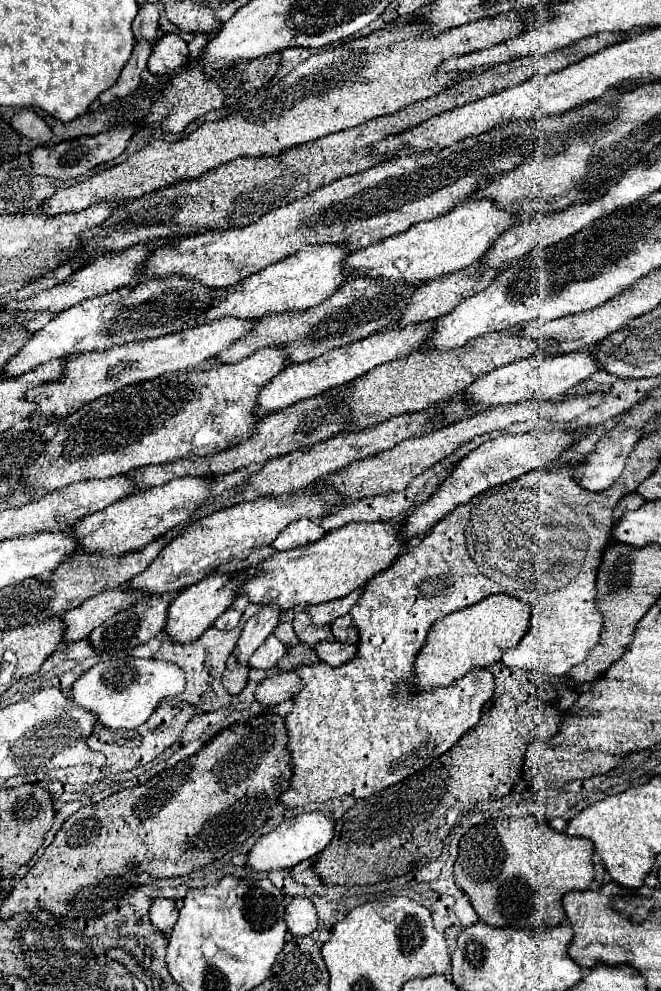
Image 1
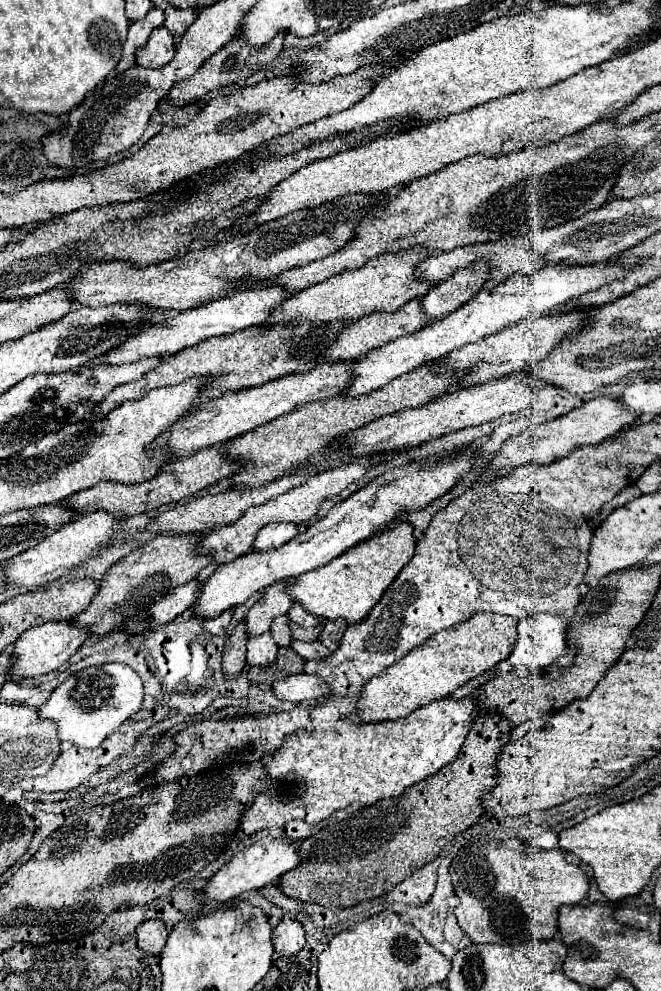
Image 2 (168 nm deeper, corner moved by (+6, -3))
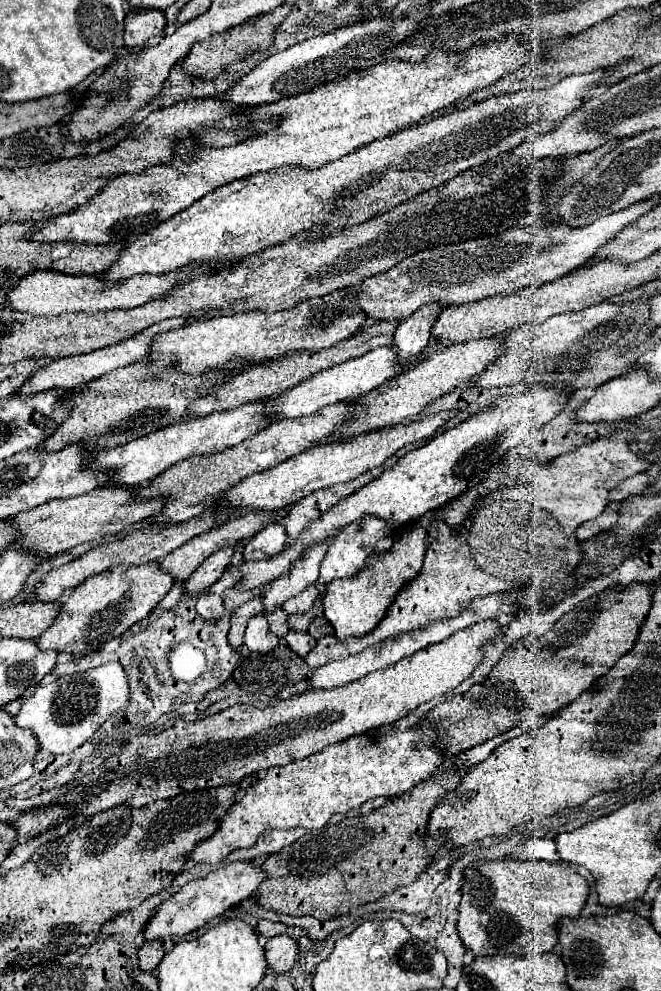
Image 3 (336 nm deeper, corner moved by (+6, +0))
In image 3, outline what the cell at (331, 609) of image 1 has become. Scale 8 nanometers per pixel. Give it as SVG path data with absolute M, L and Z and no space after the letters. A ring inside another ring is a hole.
M309 584L301 594L297 594L297 596L293 596L293 598L285 600L283 608L285 608L289 614L307 612L307 610L313 606L313 602L315 602L315 598L317 598L317 596L319 596L317 586L315 586L315 584Z

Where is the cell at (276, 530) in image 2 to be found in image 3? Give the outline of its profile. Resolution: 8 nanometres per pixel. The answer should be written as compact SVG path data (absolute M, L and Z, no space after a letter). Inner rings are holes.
M267 524L243 548L243 560L267 560L279 554L285 546L285 528L281 524Z

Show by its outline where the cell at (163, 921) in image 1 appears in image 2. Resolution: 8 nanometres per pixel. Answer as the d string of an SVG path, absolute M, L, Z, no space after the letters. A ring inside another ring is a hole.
M161 919L143 921L137 927L137 945L143 951L147 951L151 955L159 955L161 949L165 947L165 941L167 941L167 927Z

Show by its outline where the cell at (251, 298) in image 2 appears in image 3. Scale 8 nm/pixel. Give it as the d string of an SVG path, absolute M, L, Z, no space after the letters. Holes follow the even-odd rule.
M165 320L161 324L153 324L149 326L145 332L129 338L129 340L123 340L121 344L115 344L115 346L109 346L109 348L99 348L97 352L87 352L87 354L77 354L77 356L67 356L67 358L61 358L61 360L53 360L49 364L45 364L43 368L39 368L37 372L33 372L23 384L21 388L17 390L19 396L31 396L31 394L39 394L39 392L47 392L47 390L55 390L55 388L63 388L63 390L73 390L81 384L87 384L89 380L95 380L95 378L101 378L103 374L107 372L113 372L121 366L129 366L133 362L139 362L143 360L147 354L149 354L149 344L153 342L153 336L155 334L161 334L161 332L169 332L177 326L185 326L187 320Z

